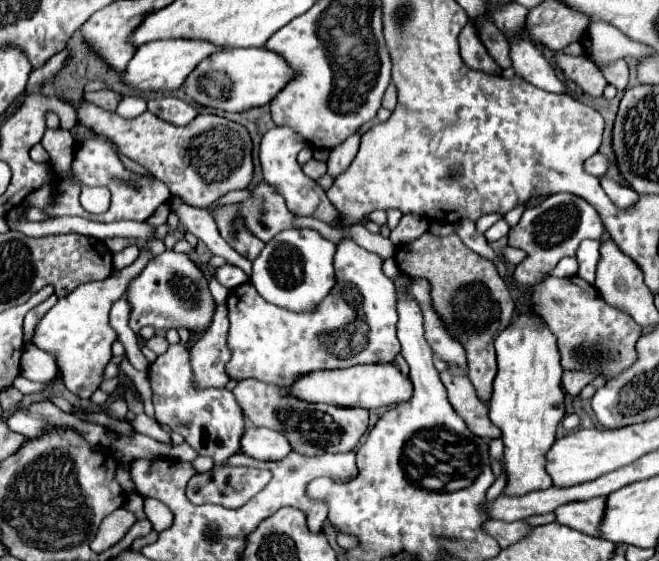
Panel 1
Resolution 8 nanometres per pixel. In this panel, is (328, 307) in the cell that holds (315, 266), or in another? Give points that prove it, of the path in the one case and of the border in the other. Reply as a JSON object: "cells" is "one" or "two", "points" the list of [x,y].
{"cells":"two","points":[[270,302],[293,312],[315,309],[316,305],[323,298],[327,297],[327,294],[331,292],[336,284],[336,274],[333,266],[336,245]]}

